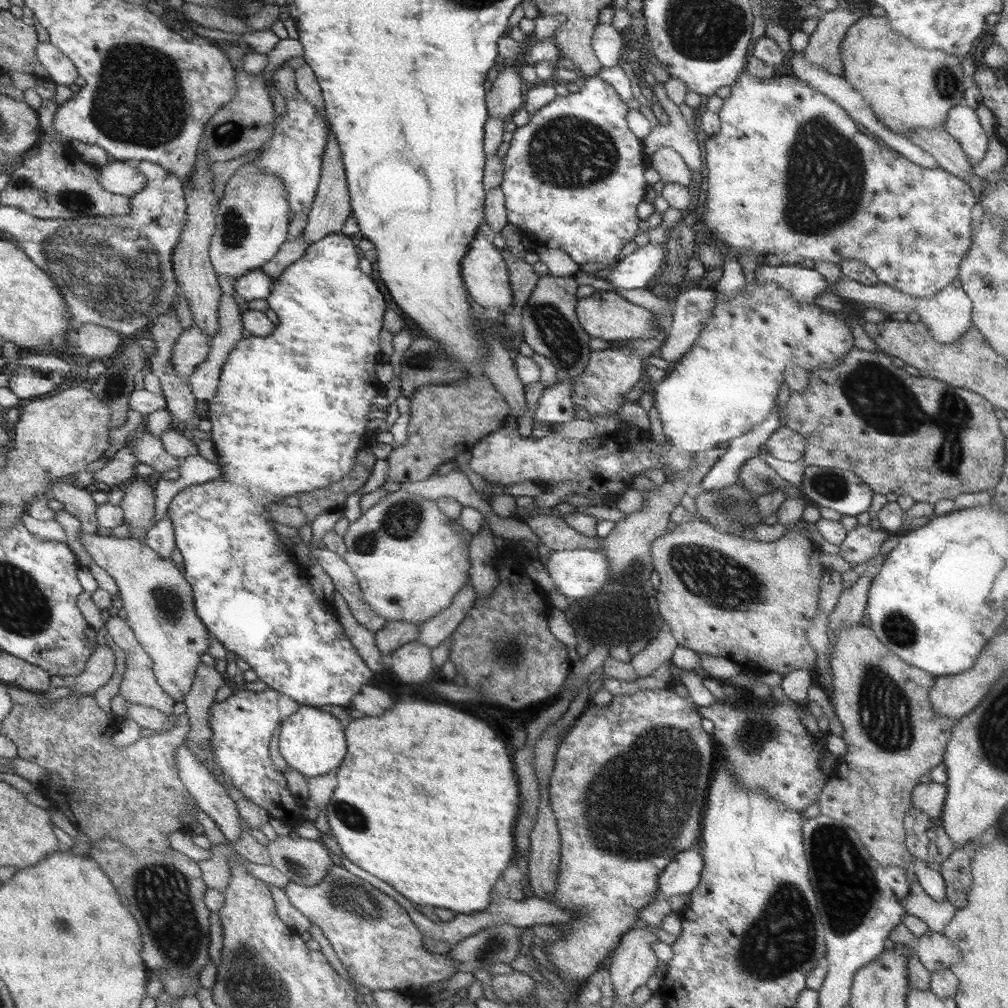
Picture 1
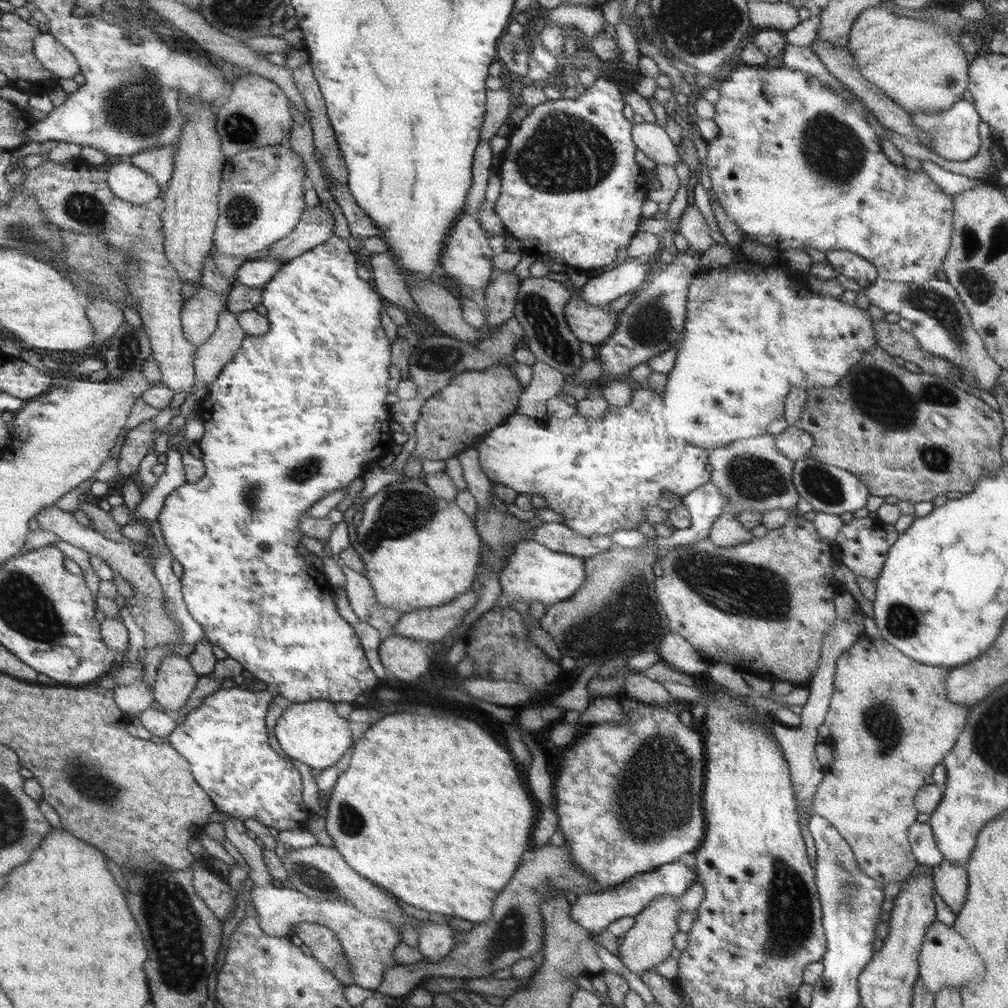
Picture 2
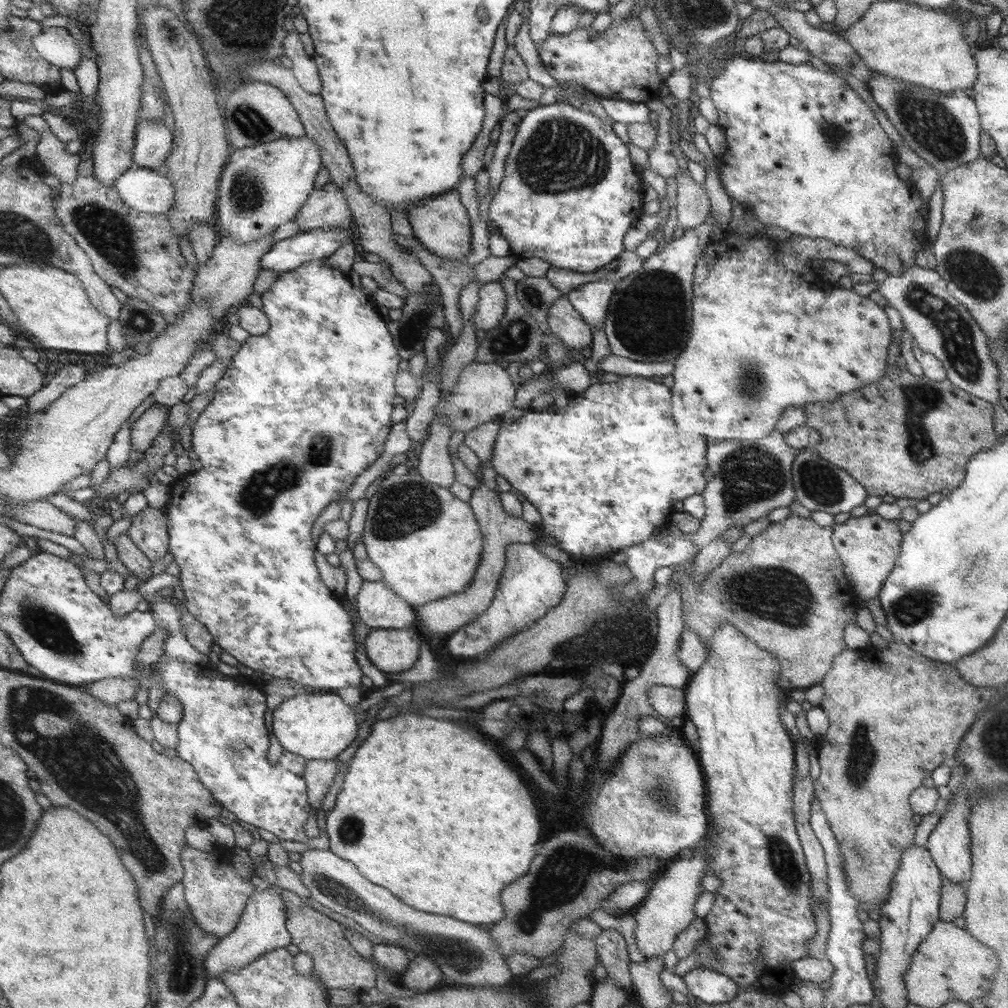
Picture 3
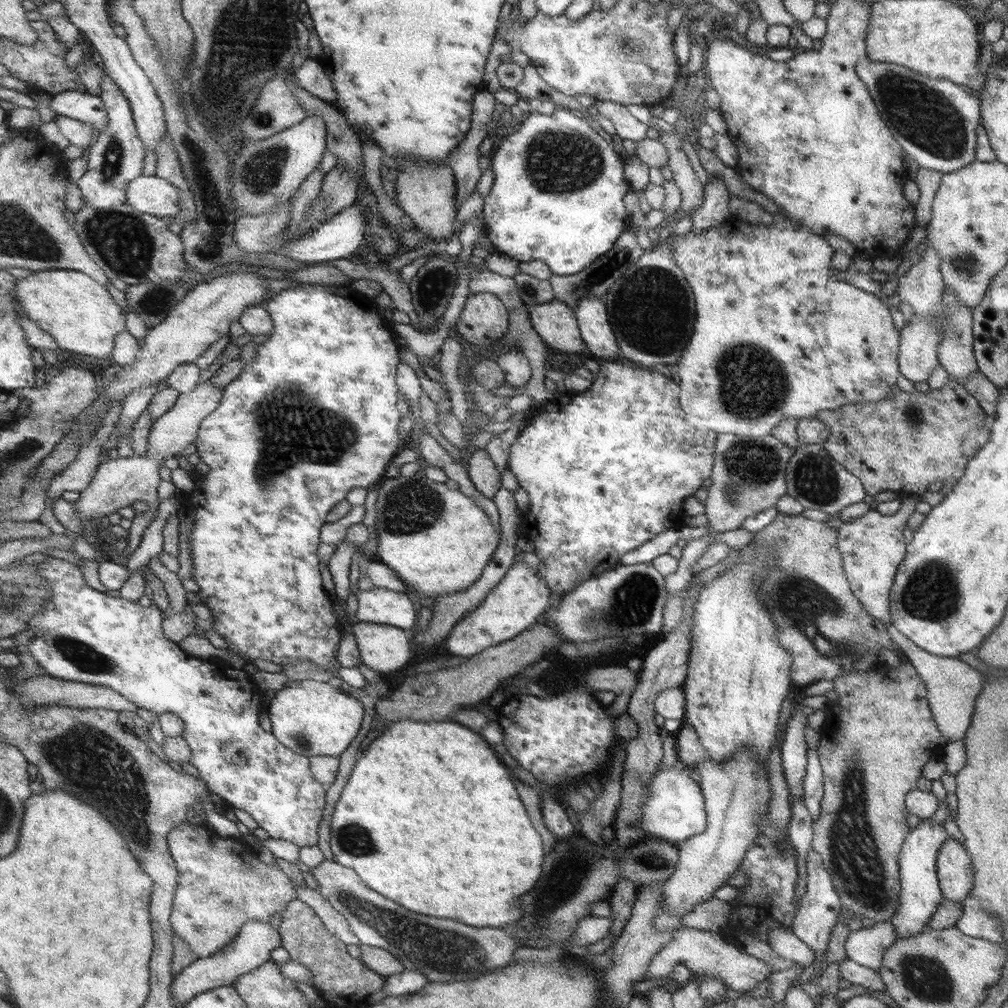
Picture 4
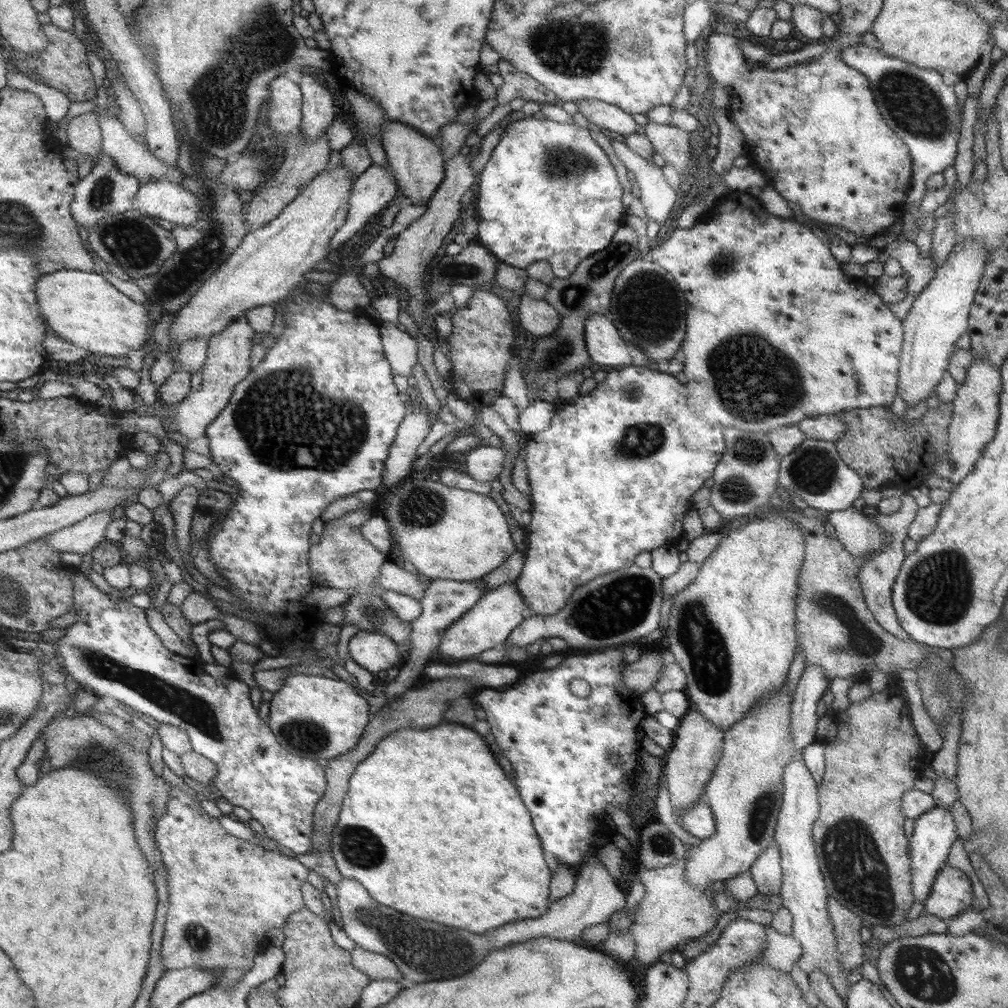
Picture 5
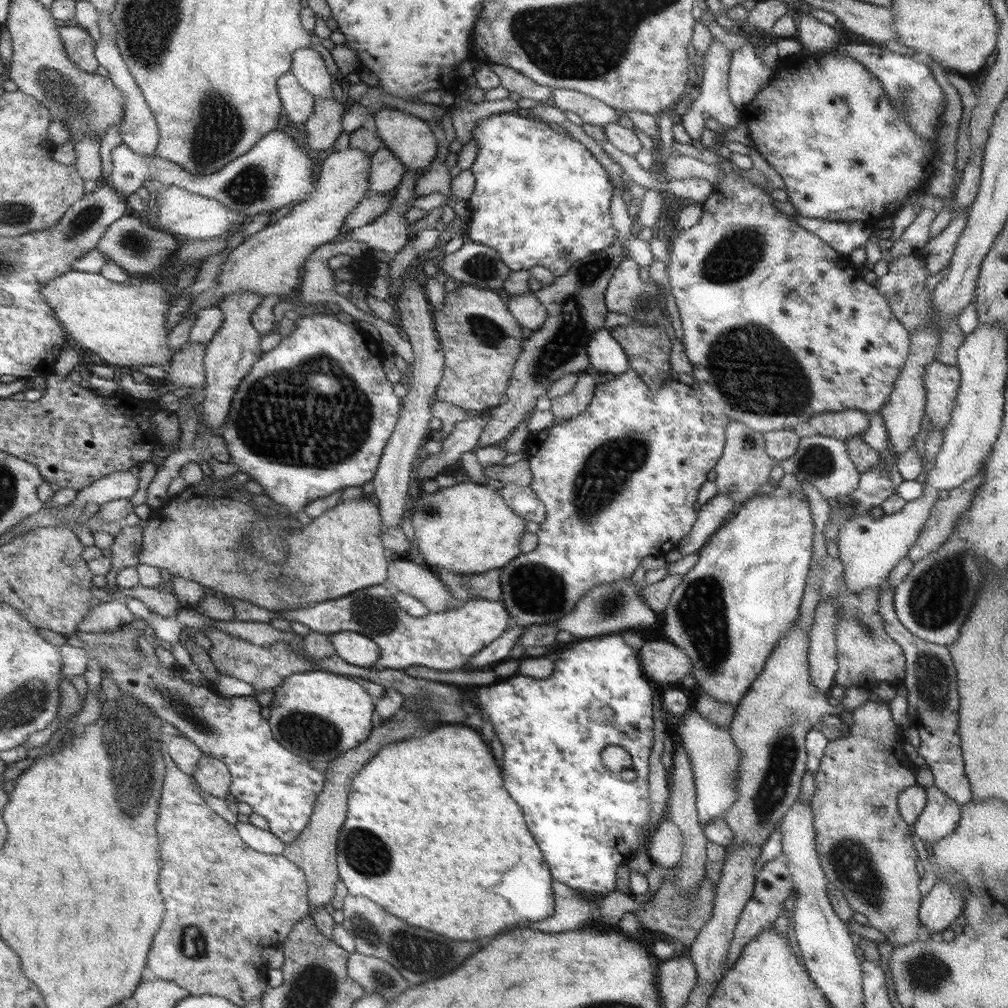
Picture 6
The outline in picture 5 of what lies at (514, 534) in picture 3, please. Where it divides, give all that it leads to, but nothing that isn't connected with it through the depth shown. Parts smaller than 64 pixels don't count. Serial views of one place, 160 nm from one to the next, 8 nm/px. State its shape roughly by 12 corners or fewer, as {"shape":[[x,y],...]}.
{"shape":[[479,445],[465,457],[465,472],[493,482],[502,469],[501,448]]}

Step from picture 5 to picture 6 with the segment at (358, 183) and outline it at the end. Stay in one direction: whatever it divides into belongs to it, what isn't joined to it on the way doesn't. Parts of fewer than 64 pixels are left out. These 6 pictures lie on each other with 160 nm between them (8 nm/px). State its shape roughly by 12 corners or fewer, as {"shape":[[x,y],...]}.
{"shape":[[382,145],[370,157],[367,193],[395,189],[405,171]]}

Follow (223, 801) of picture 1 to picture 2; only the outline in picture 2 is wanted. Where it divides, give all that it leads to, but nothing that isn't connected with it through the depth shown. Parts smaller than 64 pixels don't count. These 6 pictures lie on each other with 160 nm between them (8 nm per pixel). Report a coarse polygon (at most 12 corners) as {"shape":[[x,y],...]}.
{"shape":[[241,820],[220,824],[249,867],[246,894],[263,934],[329,927],[354,984],[372,991],[401,933],[346,900],[278,885]]}

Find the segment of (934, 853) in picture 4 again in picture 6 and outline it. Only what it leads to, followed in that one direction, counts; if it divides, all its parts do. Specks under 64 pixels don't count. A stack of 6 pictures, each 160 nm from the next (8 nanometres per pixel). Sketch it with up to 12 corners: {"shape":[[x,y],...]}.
{"shape":[[935,785],[912,826],[927,847],[955,831],[961,808]]}

